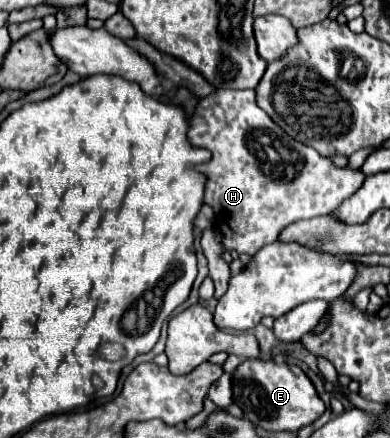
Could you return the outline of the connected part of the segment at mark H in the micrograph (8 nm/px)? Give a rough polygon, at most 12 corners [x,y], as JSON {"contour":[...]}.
{"contour":[[251,89],[189,121],[225,251],[333,213],[367,177],[291,139]]}

